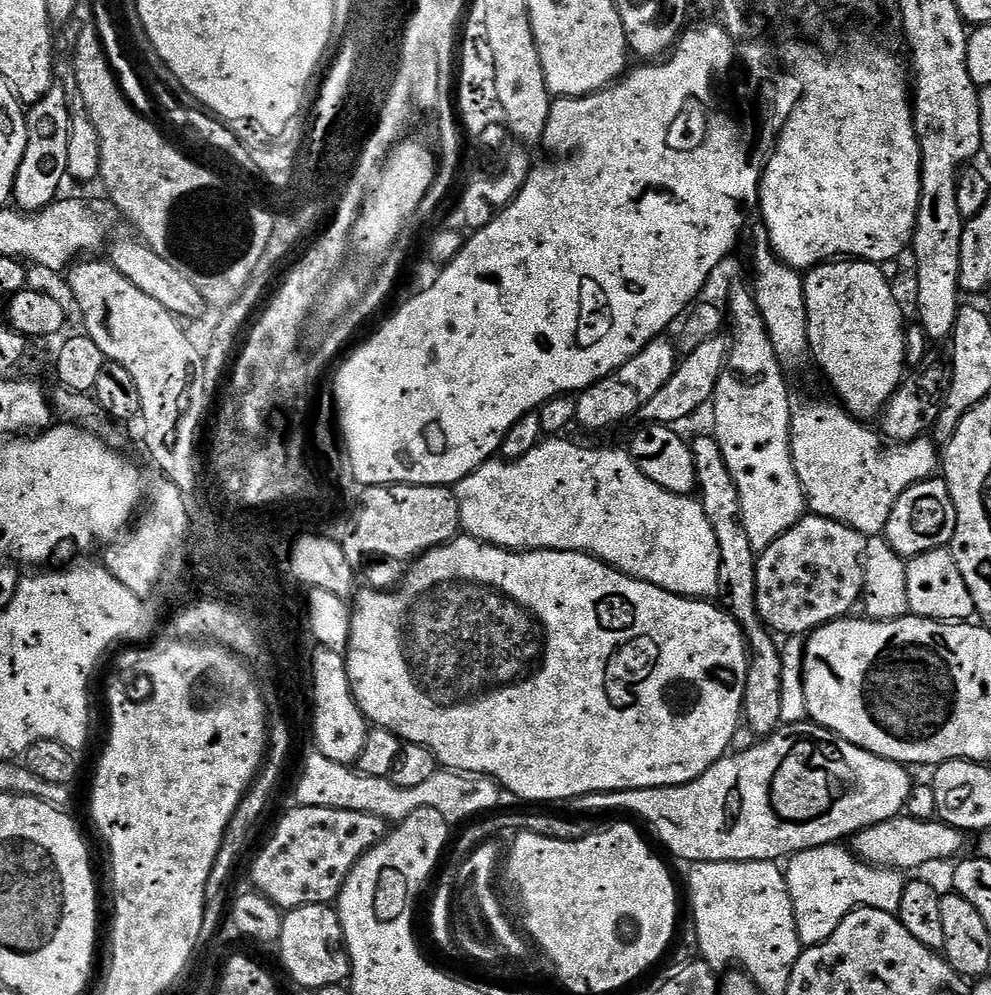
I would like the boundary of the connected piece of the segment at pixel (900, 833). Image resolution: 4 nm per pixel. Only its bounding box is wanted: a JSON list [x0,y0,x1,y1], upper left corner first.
[851,814,965,870]

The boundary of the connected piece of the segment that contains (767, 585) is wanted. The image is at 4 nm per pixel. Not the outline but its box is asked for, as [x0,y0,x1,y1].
[756,514,866,637]

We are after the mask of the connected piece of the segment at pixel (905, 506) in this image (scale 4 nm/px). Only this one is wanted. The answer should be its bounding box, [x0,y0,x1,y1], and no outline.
[884,478,956,560]

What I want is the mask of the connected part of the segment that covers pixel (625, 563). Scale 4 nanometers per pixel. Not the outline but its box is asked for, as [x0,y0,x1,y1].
[454,438,720,598]

